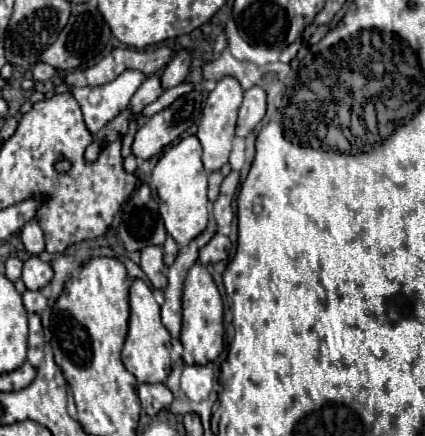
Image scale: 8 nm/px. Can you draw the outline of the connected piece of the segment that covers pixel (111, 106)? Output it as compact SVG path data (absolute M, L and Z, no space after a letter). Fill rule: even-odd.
M125 70L117 80L107 82L103 86L85 86L85 88L71 88L75 100L83 110L83 118L87 130L97 134L113 116L123 112L129 106L131 96L143 84L145 74L137 70Z

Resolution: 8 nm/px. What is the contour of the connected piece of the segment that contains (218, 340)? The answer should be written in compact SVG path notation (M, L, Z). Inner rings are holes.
M199 262L187 272L187 278L185 278L180 341L183 346L183 360L188 365L204 365L207 362L213 362L223 350L223 300L211 274Z

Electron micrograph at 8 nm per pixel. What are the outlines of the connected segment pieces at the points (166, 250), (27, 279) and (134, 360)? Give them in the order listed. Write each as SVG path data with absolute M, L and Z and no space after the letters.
M169 236L167 242L163 244L163 262L165 262L165 266L171 266L171 264L173 264L177 252L179 252L179 246L177 246L177 242Z
M31 256L23 264L23 276L21 278L23 278L27 290L41 290L51 282L53 268L49 262L43 262L39 256Z
M139 278L133 280L131 284L129 302L131 302L131 318L129 318L129 334L123 348L123 364L137 378L137 382L149 382L149 384L165 382L171 372L171 362L169 362L171 336L169 330L161 324L159 304L155 302L149 286Z

